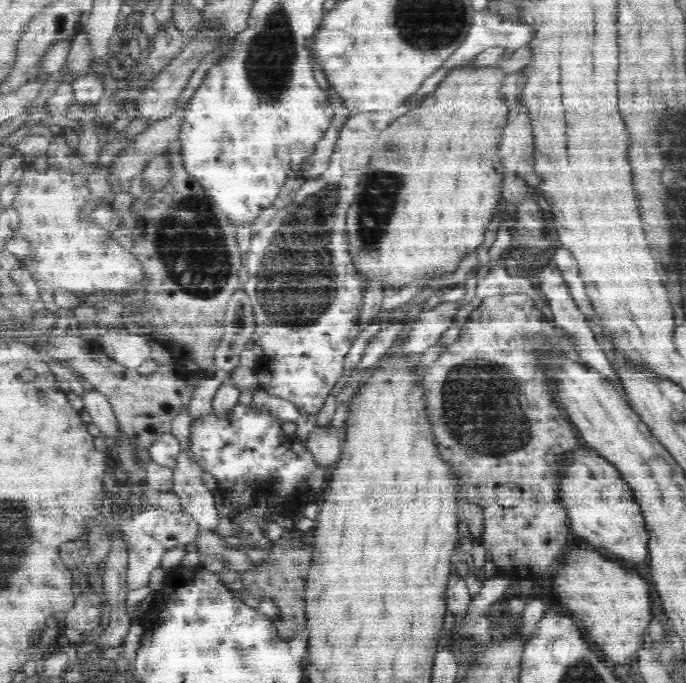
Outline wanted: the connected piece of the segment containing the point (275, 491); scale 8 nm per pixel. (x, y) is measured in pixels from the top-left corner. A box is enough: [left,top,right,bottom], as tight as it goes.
[191,404,315,548]

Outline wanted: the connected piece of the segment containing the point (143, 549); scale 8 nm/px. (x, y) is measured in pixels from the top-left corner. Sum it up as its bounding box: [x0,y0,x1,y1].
[119,508,201,590]

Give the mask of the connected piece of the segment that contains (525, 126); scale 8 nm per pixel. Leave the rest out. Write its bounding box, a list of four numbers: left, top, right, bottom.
[500,98,545,188]

